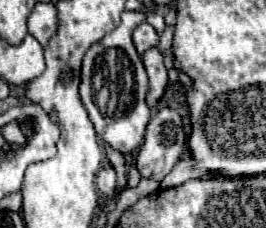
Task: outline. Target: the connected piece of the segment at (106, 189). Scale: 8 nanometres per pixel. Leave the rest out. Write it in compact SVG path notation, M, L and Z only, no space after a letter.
M104 164L96 174L96 186L104 196L112 196L116 192L116 172L110 164Z

